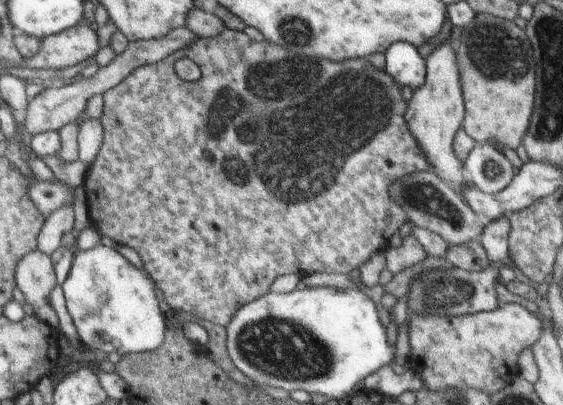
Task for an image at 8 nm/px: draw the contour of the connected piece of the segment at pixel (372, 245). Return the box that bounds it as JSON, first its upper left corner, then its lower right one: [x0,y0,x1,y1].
[82,28,431,327]

